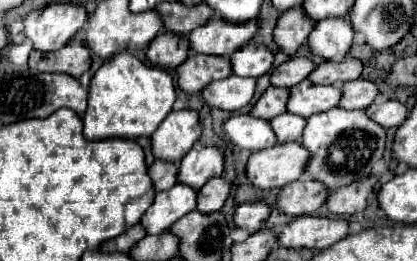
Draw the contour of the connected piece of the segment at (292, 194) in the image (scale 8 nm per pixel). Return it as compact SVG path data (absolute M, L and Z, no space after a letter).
M297 179L281 189L277 197L277 205L283 213L293 217L313 215L325 205L329 193L331 191L325 189L325 185L321 185L319 181Z

